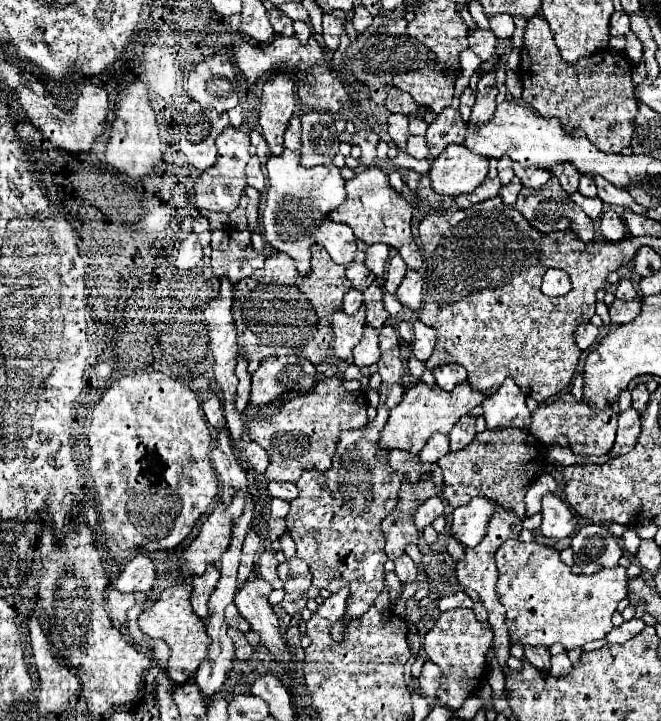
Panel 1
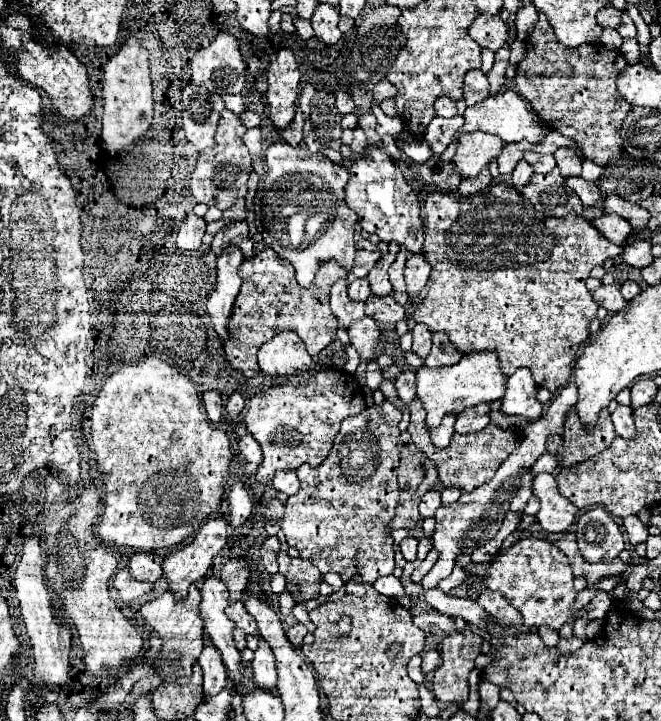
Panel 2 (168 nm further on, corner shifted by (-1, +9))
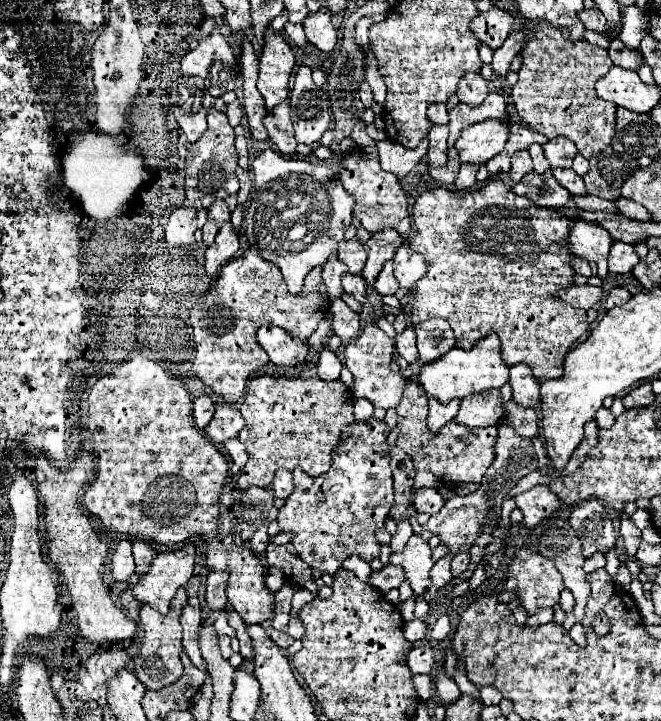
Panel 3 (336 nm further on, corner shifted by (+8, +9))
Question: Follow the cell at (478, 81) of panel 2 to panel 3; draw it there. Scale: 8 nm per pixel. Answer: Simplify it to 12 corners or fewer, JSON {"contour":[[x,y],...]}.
{"contour":[[476,72],[462,76],[458,100],[482,104],[488,82]]}

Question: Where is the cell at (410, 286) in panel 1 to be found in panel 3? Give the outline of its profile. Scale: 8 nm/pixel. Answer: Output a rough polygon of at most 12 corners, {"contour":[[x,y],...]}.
{"contour":[[408,242],[396,250],[394,274],[400,288],[414,286],[428,270]]}

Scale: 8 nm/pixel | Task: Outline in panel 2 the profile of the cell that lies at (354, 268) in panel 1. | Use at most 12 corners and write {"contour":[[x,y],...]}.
{"contour":[[357,248],[351,274],[365,278],[381,258],[381,252]]}

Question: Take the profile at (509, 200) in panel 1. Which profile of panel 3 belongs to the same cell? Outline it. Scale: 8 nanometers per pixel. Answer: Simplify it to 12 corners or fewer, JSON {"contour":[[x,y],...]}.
{"contour":[[526,150],[512,156],[512,182],[520,182],[532,170]]}

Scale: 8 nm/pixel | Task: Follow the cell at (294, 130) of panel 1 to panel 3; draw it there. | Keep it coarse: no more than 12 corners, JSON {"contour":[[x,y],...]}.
{"contour":[[288,102],[278,104],[264,126],[282,154],[296,150]]}

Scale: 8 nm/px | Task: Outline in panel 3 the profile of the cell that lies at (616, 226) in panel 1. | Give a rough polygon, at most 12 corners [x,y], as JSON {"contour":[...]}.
{"contour":[[574,220],[570,252],[608,274],[612,236],[596,222]]}

